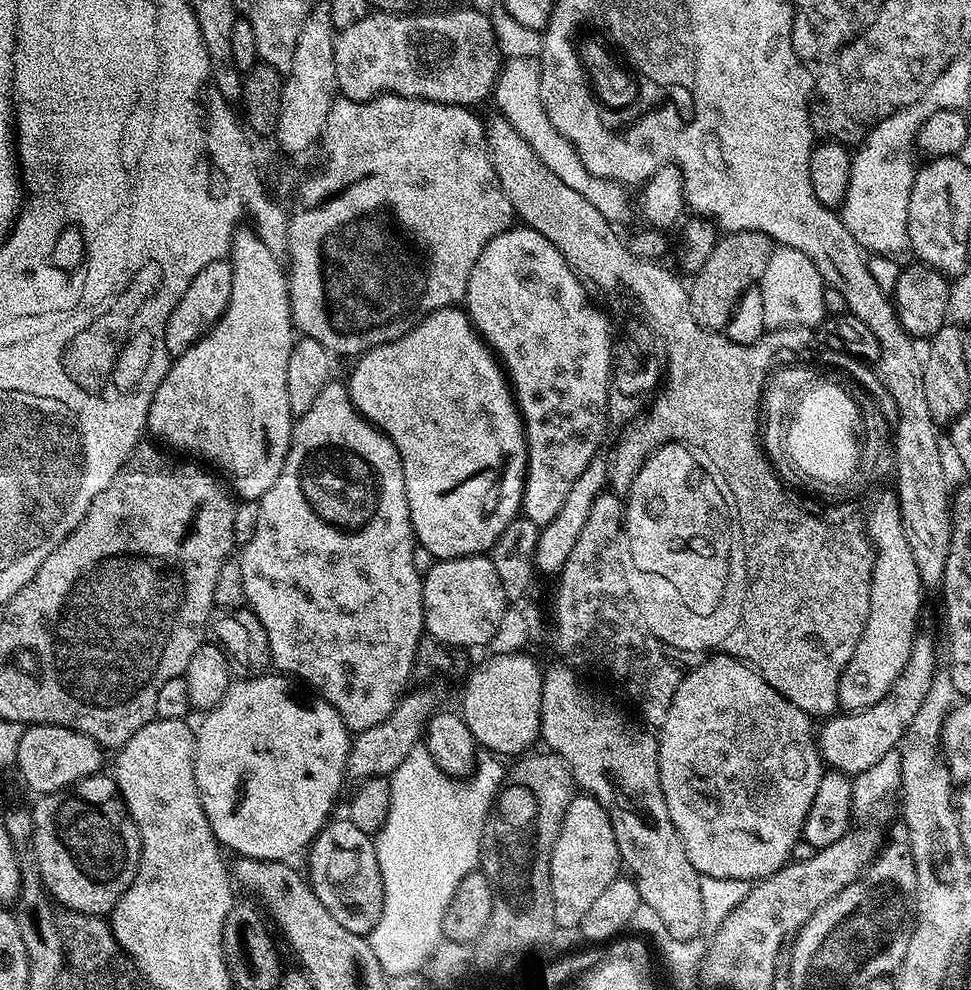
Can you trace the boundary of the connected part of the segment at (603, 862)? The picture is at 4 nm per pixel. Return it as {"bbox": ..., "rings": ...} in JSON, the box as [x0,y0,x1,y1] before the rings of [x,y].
{"bbox":[550,795,622,929],"rings":[[[573,795],[566,810],[566,818],[562,818],[562,830],[558,830],[558,842],[554,842],[554,850],[550,858],[550,886],[554,894],[554,918],[557,929],[579,929],[582,918],[590,910],[590,905],[600,897],[602,890],[606,890],[606,886],[610,886],[610,882],[617,880],[621,872],[622,861],[618,842],[606,810],[593,796]]]}

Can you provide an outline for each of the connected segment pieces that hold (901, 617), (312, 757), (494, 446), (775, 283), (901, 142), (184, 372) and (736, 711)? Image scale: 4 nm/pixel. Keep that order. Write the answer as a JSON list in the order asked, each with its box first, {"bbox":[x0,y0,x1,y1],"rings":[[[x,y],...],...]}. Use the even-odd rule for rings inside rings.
[{"bbox":[838,491,926,713],"rings":[[[891,491],[884,492],[876,500],[872,512],[867,513],[867,537],[872,541],[873,549],[876,553],[874,558],[874,570],[872,571],[872,581],[870,582],[870,614],[866,618],[866,626],[862,630],[862,634],[858,638],[858,646],[854,650],[854,654],[850,658],[850,662],[846,666],[846,670],[842,674],[842,678],[838,682],[838,705],[845,713],[861,712],[864,708],[874,706],[874,702],[878,702],[886,694],[886,690],[890,690],[890,686],[898,678],[898,674],[902,674],[902,670],[906,666],[906,662],[912,653],[912,643],[916,640],[918,629],[916,623],[920,620],[920,603],[924,600],[926,589],[924,583],[920,580],[918,574],[918,565],[914,563],[914,554],[910,551],[910,542],[906,542],[906,530],[902,530],[902,518],[900,517],[900,508],[896,504],[896,497]]]},{"bbox":[194,674,350,861],"rings":[[[265,674],[263,676],[249,676],[237,679],[229,684],[222,702],[218,702],[216,708],[207,713],[208,716],[201,722],[196,733],[196,757],[194,758],[194,778],[198,786],[198,794],[202,798],[202,806],[206,810],[206,818],[214,830],[217,840],[229,853],[236,852],[237,857],[249,856],[255,860],[282,860],[291,861],[295,852],[303,853],[305,849],[315,840],[324,825],[329,823],[333,815],[332,807],[340,796],[340,787],[346,784],[346,773],[348,771],[348,746],[350,733],[347,726],[342,722],[338,710],[330,706],[324,700],[312,698],[309,704],[303,704],[298,697],[292,693],[289,677],[284,674]]]},{"bbox":[346,306,528,560],"rings":[[[453,306],[430,313],[414,330],[407,332],[389,344],[371,348],[355,361],[352,373],[346,377],[348,392],[356,406],[356,411],[372,421],[394,442],[402,458],[402,474],[406,478],[406,502],[410,506],[410,522],[416,535],[416,543],[424,548],[436,560],[453,560],[463,556],[478,556],[487,553],[498,542],[502,530],[510,526],[521,515],[520,503],[524,497],[524,474],[527,468],[528,447],[524,437],[524,420],[520,416],[520,407],[516,405],[510,382],[500,362],[492,350],[485,344],[483,337],[472,325],[467,311],[463,307]]]},{"bbox":[758,247,824,329],"rings":[[[777,247],[762,274],[758,285],[762,290],[762,311],[766,313],[765,329],[803,328],[815,329],[824,323],[824,279],[818,274],[814,262],[793,248]]]},{"bbox":[838,99,930,257],"rings":[[[923,99],[890,114],[868,129],[867,136],[852,158],[850,182],[838,215],[851,230],[860,247],[872,254],[895,257],[908,248],[908,207],[914,175],[912,152],[920,127],[930,114],[929,101]]]},{"bbox":[147,230,294,501],"rings":[[[248,230],[248,232],[244,231],[237,231],[236,237],[232,240],[230,263],[233,268],[233,289],[230,293],[229,305],[226,306],[226,310],[222,313],[220,320],[201,337],[196,345],[190,347],[190,350],[186,351],[186,353],[171,361],[166,378],[162,378],[162,386],[158,386],[158,390],[150,402],[147,431],[150,433],[150,436],[152,432],[153,437],[151,436],[151,439],[153,441],[159,442],[161,445],[169,444],[169,446],[164,446],[171,449],[173,453],[184,454],[180,452],[189,452],[192,455],[189,457],[199,458],[201,461],[209,460],[213,464],[211,467],[225,481],[228,479],[232,483],[233,489],[231,488],[231,491],[237,497],[240,495],[239,499],[241,501],[259,501],[260,497],[266,494],[266,490],[270,490],[270,486],[274,486],[274,478],[278,478],[278,474],[284,465],[288,448],[292,445],[294,417],[290,410],[290,398],[286,390],[286,362],[290,362],[290,354],[292,353],[294,325],[292,322],[292,311],[290,310],[290,298],[288,297],[288,277],[285,269],[282,267],[282,264],[280,268],[275,254],[268,249],[269,241],[265,237],[257,236],[255,231],[252,230]]]},{"bbox":[658,654,826,882],"rings":[[[712,654],[704,658],[697,668],[692,668],[689,672],[685,671],[681,675],[680,685],[678,690],[674,690],[670,711],[666,714],[666,722],[659,725],[658,743],[660,745],[660,785],[662,794],[666,798],[666,810],[670,810],[670,822],[674,822],[674,830],[678,830],[678,838],[682,838],[682,846],[686,846],[686,858],[690,858],[690,866],[694,866],[694,870],[698,870],[701,876],[710,878],[738,878],[759,882],[789,863],[796,843],[798,845],[801,843],[810,802],[814,802],[814,794],[818,794],[818,782],[822,782],[826,771],[826,765],[820,759],[818,740],[814,735],[813,717],[798,710],[794,702],[782,698],[782,694],[778,694],[774,686],[770,686],[753,668],[746,666],[742,661],[735,660],[732,656]]]}]

